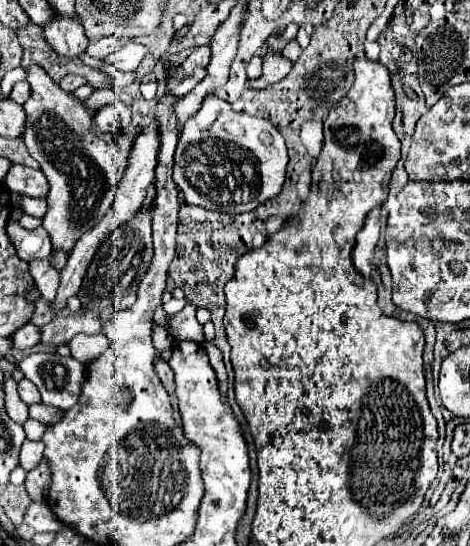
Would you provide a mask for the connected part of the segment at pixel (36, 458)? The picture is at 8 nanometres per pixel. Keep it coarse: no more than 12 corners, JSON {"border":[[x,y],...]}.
{"border":[[26,439],[20,467],[26,471],[42,463],[44,443]]}

